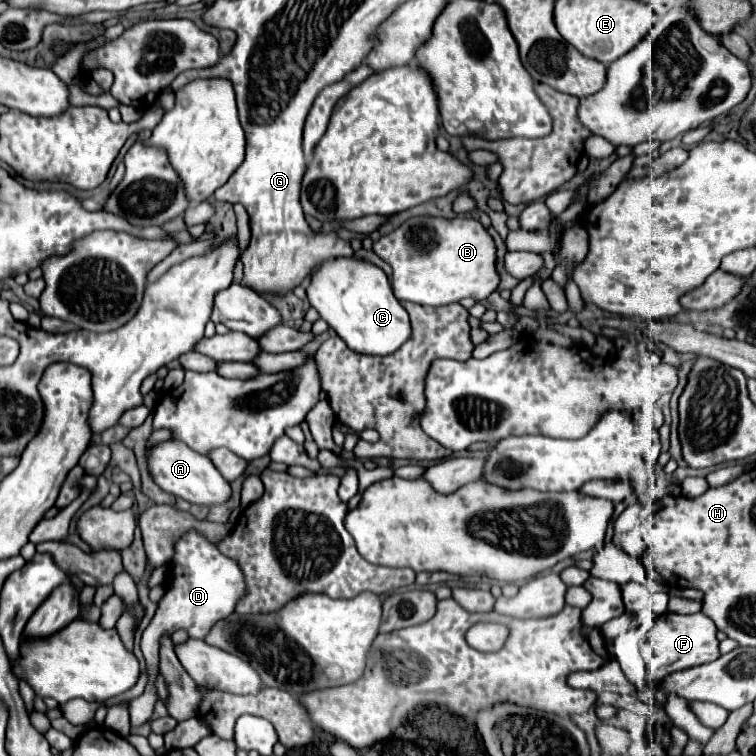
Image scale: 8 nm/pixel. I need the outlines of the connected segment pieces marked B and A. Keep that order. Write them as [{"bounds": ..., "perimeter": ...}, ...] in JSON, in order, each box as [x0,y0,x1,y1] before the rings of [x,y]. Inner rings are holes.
[{"bounds":[373,218,497,306],"perimeter":[[[411,218],[375,242],[373,252],[393,268],[393,292],[401,302],[447,306],[461,298],[485,300],[497,286],[495,244],[479,220],[471,218]]]},{"bounds":[147,440,231,508],"perimeter":[[[179,440],[161,442],[155,448],[151,448],[149,456],[147,456],[147,464],[149,464],[151,478],[165,492],[169,492],[169,494],[173,494],[177,498],[183,498],[183,500],[187,500],[191,504],[211,508],[211,506],[221,506],[231,498],[231,486],[219,474],[219,470],[213,466],[213,462],[203,454],[195,454],[191,448],[187,448]]]}]

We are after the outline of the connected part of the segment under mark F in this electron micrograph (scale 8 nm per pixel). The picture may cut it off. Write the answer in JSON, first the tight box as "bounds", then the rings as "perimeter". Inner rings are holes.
{"bounds":[641,612,719,684],"perimeter":[[[665,612],[663,616],[659,616],[655,626],[641,640],[641,654],[647,664],[647,682],[657,684],[675,670],[683,670],[719,658],[719,640],[715,638],[715,634],[715,622],[711,622],[711,618],[707,618],[701,612],[689,616]]]}

